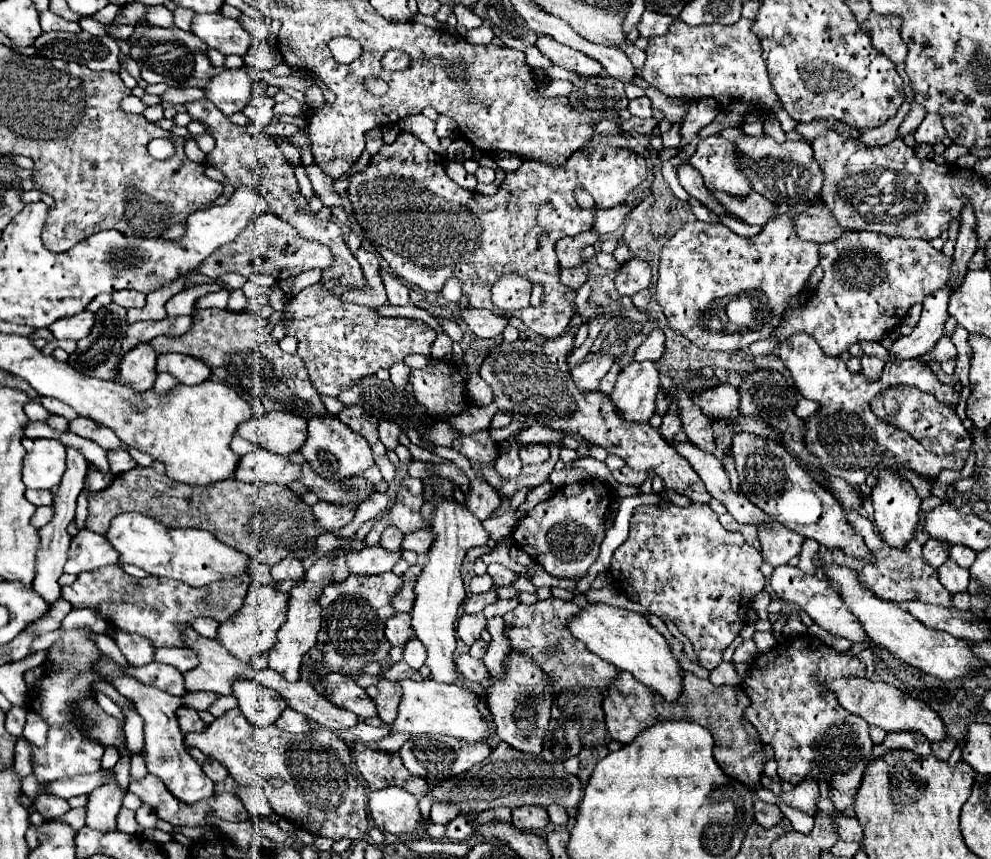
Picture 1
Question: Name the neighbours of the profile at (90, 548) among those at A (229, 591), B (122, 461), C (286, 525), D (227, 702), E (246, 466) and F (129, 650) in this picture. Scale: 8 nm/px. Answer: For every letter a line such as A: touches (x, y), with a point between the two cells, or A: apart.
A: touches (98, 568)
B: apart
C: touches (94, 532)
D: apart
E: apart
F: apart

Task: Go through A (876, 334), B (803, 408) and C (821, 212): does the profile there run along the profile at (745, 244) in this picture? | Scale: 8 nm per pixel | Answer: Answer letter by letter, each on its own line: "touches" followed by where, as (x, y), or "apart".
A: touches (776, 326)
B: apart
C: touches (795, 229)

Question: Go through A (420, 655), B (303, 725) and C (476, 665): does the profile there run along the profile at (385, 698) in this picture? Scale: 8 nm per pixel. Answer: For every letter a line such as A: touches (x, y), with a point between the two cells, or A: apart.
A: apart
B: apart
C: apart

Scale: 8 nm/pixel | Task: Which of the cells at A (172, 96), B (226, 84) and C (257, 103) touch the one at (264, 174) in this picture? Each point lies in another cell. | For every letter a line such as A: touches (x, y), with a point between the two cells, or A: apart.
A: touches (194, 100)
B: touches (216, 107)
C: touches (256, 125)

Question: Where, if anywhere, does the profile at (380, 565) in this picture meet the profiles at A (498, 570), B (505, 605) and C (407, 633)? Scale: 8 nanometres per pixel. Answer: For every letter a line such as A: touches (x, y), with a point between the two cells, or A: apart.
A: apart
B: apart
C: apart

